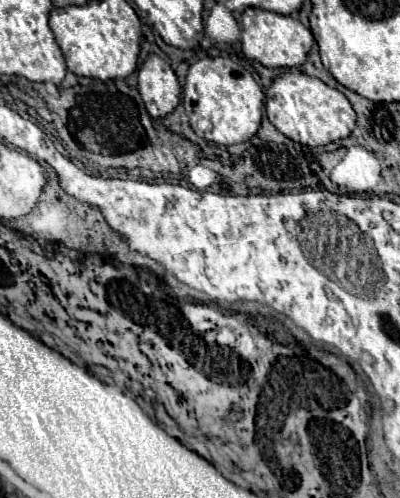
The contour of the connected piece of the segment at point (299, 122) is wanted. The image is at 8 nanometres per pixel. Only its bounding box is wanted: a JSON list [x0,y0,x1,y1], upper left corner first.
[266,69,356,147]

